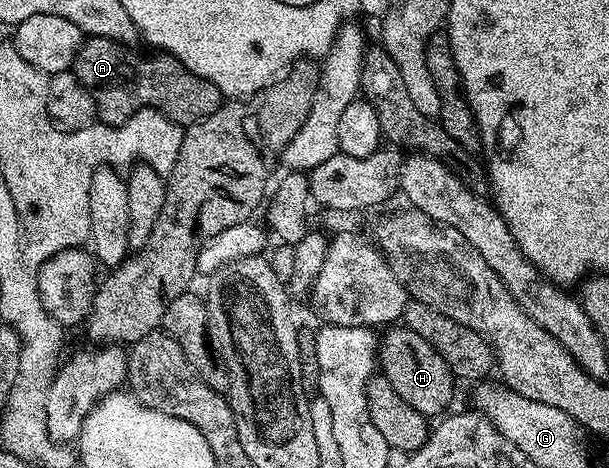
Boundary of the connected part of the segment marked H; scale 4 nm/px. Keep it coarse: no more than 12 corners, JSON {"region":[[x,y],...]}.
{"region":[[408,324],[386,328],[380,372],[426,419],[453,401],[443,355]]}

